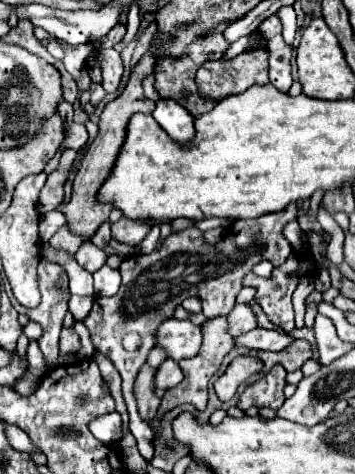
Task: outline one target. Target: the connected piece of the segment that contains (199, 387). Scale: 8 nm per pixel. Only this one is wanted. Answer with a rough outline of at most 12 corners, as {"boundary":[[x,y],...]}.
{"boundary":[[226,315],[206,319],[198,355],[178,363],[182,383],[164,393],[158,419],[182,403],[206,409],[208,383],[234,347]]}

